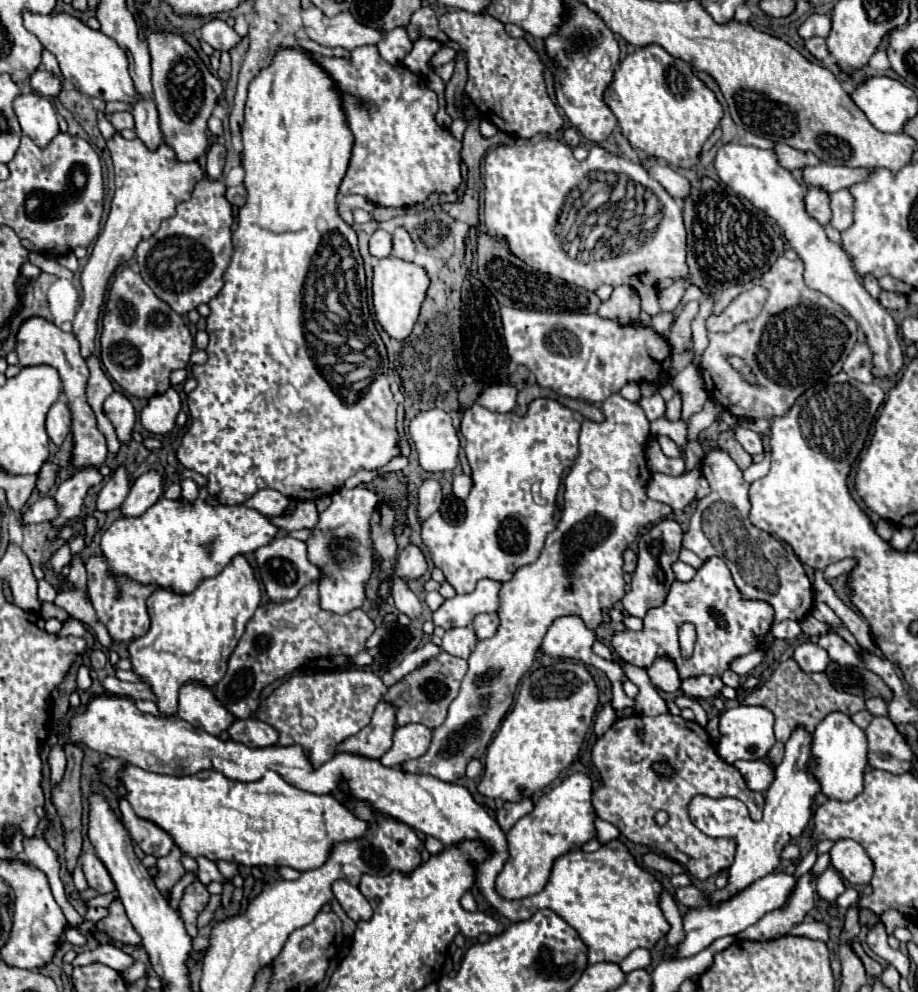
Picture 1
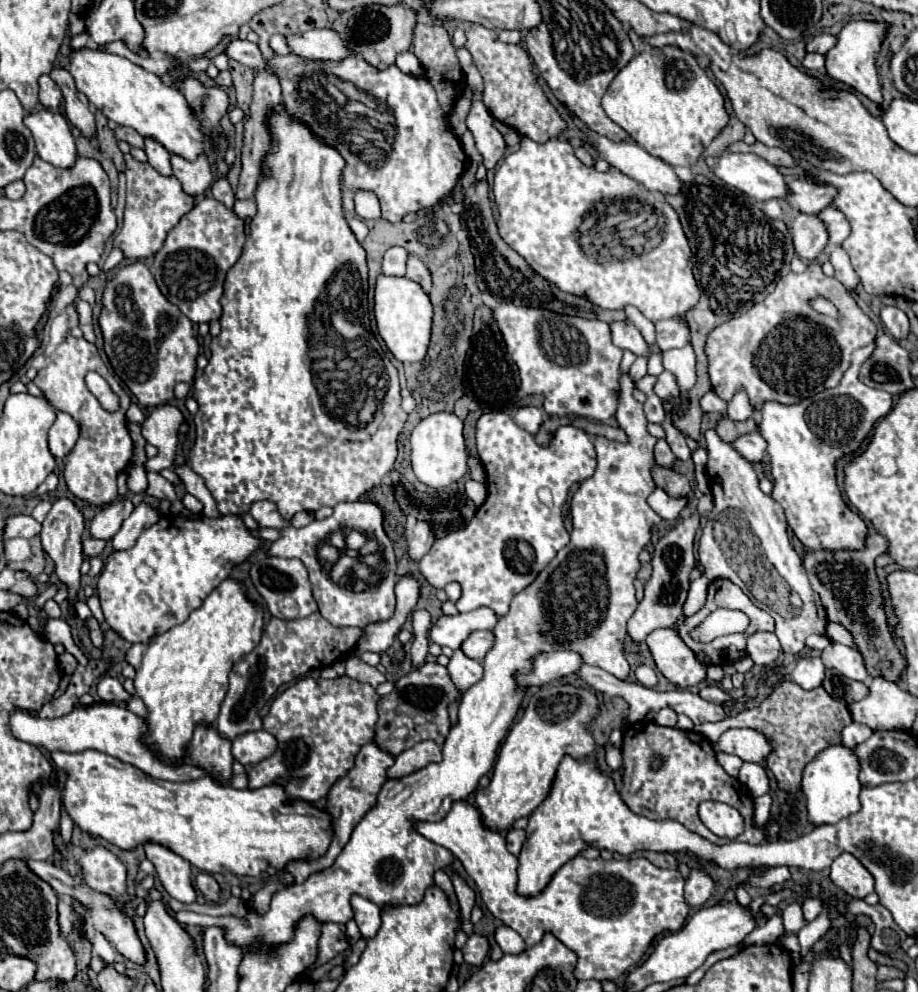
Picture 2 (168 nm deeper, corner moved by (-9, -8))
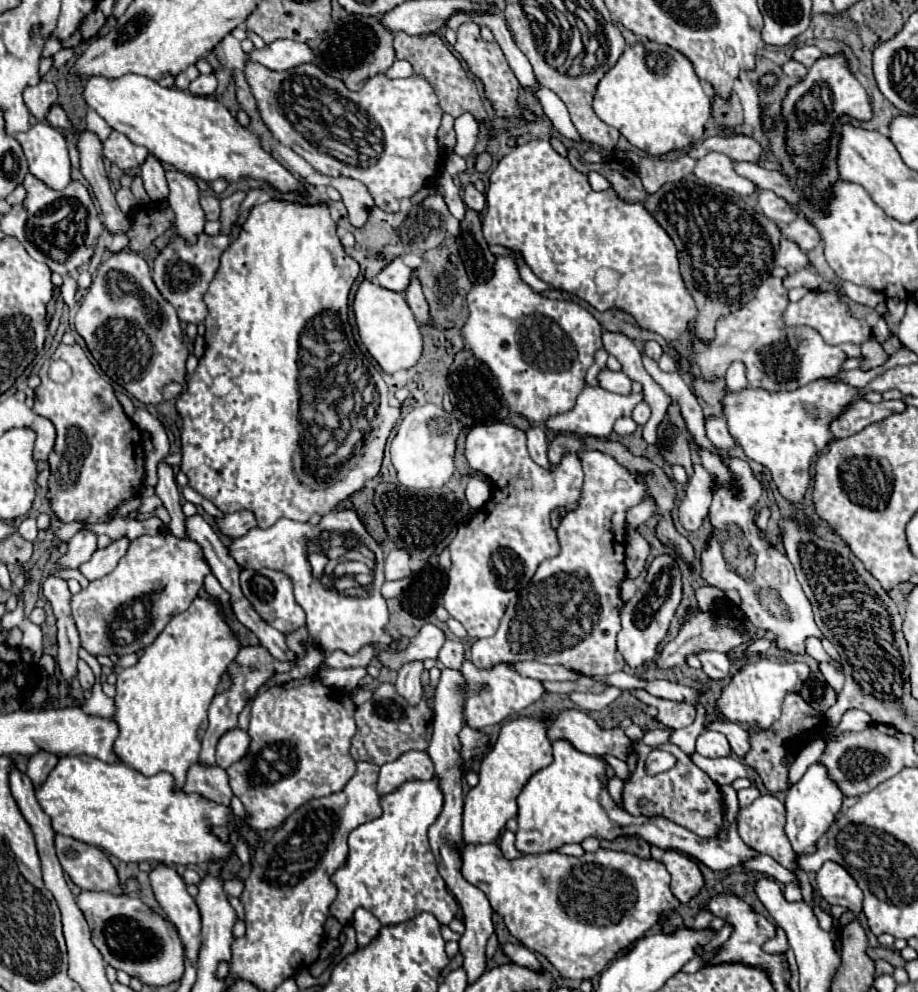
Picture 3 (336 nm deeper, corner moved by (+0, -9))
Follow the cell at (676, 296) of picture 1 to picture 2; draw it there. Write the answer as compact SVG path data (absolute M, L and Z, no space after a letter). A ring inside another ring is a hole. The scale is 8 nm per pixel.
M681 317L659 321L655 325L655 333L661 351L669 351L673 347L683 347L689 343L689 327Z

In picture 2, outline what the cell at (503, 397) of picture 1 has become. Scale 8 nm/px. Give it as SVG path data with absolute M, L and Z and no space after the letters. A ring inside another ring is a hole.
M519 407L519 409L515 409L513 413L511 413L511 419L521 427L521 429L525 429L525 431L529 431L531 435L535 435L537 433L537 429L539 429L539 425L543 423L543 419L545 419L545 413L541 411L541 409L537 409L537 407Z

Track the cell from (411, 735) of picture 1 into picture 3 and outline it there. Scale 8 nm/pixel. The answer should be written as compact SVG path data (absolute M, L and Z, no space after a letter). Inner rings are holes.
M406 752L398 760L388 762L380 768L378 778L378 794L390 794L402 782L410 780L432 780L434 778L434 764L426 752Z

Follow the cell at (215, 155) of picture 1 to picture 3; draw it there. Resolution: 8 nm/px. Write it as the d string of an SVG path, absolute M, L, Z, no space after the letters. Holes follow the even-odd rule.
M202 196L200 206L204 210L206 220L218 220L218 216L220 216L220 200L216 196Z

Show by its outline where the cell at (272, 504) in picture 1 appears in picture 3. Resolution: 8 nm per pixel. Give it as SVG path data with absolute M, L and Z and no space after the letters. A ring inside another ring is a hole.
M238 510L232 514L224 514L222 518L216 518L216 528L228 538L238 538L244 536L250 528L256 528L256 518L248 510Z

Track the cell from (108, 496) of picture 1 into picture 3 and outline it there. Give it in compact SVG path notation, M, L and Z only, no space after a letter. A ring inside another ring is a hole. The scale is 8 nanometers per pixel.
M80 530L70 542L68 542L68 552L58 558L58 566L62 568L78 568L86 560L92 558L96 552L96 534L88 530Z

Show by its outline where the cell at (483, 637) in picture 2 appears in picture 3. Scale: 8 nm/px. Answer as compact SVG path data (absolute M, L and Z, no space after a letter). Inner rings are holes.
M448 640L444 642L440 654L438 654L438 660L444 664L444 668L452 668L452 670L458 670L464 662L464 648L462 648L462 642L460 640Z

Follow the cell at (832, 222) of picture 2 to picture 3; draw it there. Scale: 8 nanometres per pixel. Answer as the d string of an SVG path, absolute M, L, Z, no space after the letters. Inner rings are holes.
M798 216L790 224L782 226L780 234L782 234L782 238L790 238L802 252L816 248L820 242L820 232L810 222L806 222L804 216Z

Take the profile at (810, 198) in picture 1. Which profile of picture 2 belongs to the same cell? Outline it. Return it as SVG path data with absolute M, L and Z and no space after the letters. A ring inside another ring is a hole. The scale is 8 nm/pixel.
M799 213L791 227L791 237L795 253L801 259L813 261L827 245L827 225L823 225L817 215L807 217L807 213Z

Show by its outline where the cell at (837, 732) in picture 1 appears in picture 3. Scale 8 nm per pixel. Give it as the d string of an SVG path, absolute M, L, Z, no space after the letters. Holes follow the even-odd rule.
M812 764L806 770L806 774L802 776L802 780L788 790L786 802L784 802L784 806L786 806L784 834L788 836L792 848L798 856L814 854L818 838L828 832L830 824L834 822L834 816L838 814L838 810L842 806L842 800L844 800L844 796L840 792L840 788L828 778L828 770L820 764Z

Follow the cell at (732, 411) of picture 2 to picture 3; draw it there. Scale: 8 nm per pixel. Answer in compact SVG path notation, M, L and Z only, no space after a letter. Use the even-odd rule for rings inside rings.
M732 362L724 378L726 378L726 386L730 392L738 392L738 390L744 390L748 386L746 368L742 366L742 362Z

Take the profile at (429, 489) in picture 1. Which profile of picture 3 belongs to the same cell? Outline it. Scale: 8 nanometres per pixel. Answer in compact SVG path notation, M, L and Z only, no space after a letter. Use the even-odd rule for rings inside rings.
M392 550L386 558L386 564L384 564L384 578L386 580L402 580L410 576L410 556L406 550Z

